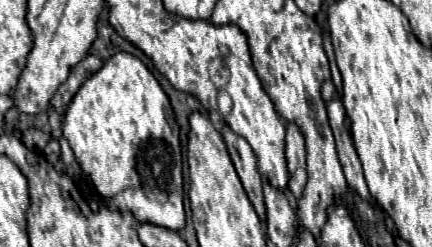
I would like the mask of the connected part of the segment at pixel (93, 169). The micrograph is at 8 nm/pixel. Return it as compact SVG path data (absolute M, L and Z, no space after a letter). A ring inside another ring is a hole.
M116 52L104 66L92 74L76 92L62 120L62 134L68 140L76 162L86 173L110 210L130 210L142 224L154 224L168 230L184 228L184 190L182 190L182 154L174 128L168 120L170 102L158 80L132 54Z

